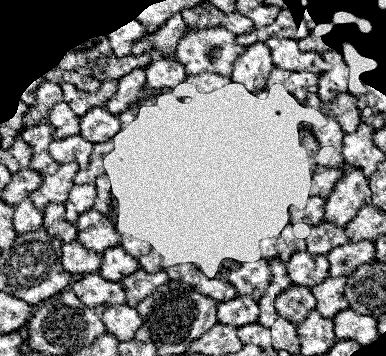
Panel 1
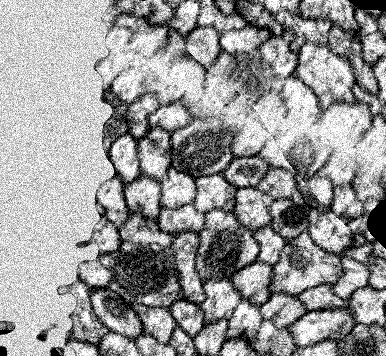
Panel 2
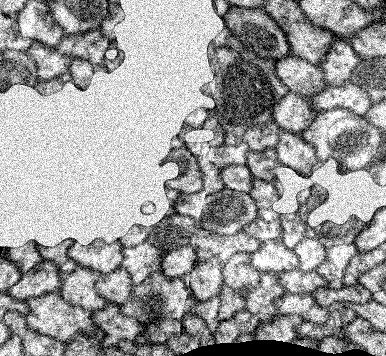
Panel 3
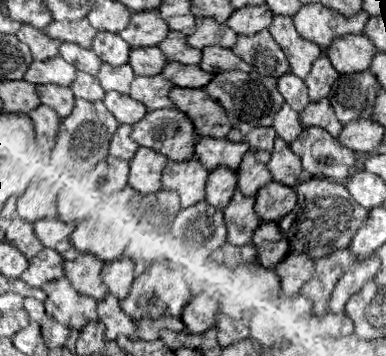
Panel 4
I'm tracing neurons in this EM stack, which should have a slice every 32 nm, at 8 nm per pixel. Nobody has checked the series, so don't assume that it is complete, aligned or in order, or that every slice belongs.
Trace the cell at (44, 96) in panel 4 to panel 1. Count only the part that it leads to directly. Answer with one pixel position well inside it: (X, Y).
(320, 183)

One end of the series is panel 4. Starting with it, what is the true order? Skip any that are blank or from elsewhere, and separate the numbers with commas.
4, 3, 2, 1

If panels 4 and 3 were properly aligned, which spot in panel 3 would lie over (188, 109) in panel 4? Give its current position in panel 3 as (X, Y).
(192, 149)

